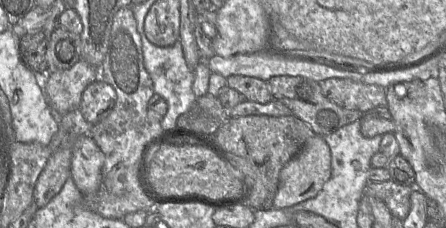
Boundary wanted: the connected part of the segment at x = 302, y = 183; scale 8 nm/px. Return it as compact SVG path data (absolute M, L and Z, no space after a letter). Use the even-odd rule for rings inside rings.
M320 135L309 138L301 150L281 170L273 207L276 209L287 209L305 200L314 198L330 179L331 174L330 147Z

